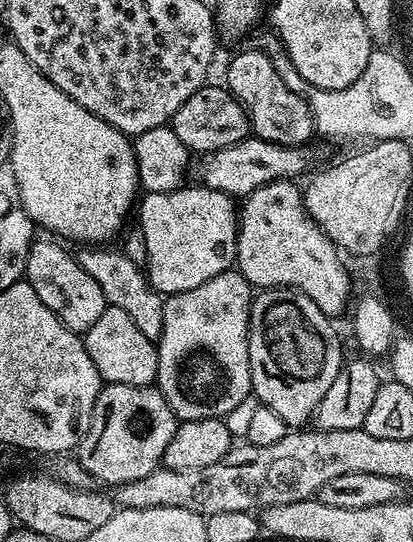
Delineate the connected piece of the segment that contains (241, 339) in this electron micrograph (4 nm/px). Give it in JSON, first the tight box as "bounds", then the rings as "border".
{"bounds":[155,270,254,421],"border":[[[230,270],[164,301],[161,337],[155,340],[155,387],[178,421],[224,418],[251,395],[249,308],[254,295],[243,273]]]}

